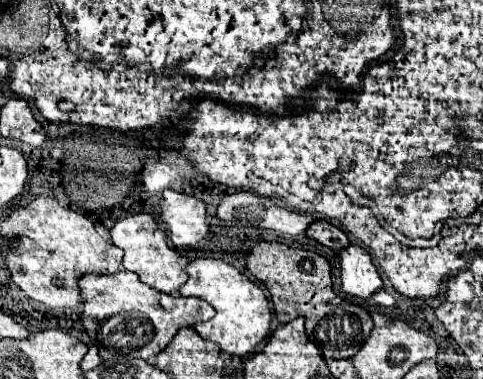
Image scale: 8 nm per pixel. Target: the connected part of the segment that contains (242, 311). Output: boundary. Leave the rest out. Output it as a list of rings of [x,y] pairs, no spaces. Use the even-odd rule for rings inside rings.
[[[192,259],[186,265],[188,281],[178,289],[180,295],[194,295],[208,301],[216,309],[216,317],[206,322],[194,323],[194,329],[200,337],[214,341],[228,355],[246,357],[254,347],[258,347],[268,331],[270,331],[270,307],[264,295],[264,289],[252,283],[246,275],[242,275],[236,267],[220,261],[220,259]]]

